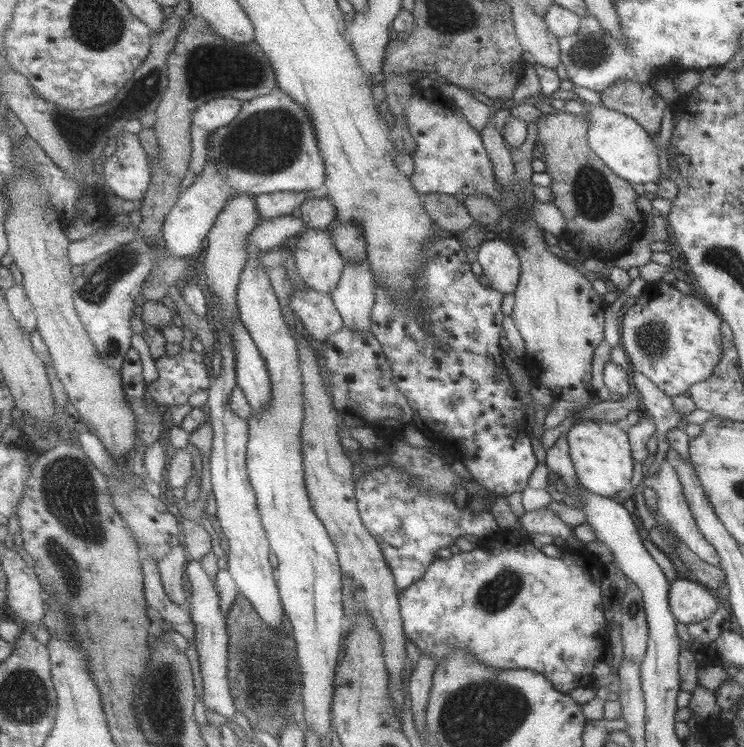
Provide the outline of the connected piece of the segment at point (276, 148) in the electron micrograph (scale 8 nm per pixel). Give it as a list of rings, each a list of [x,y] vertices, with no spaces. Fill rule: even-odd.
[[[277,87],[271,94],[265,96],[257,96],[250,100],[244,101],[242,104],[241,114],[231,122],[225,128],[219,128],[219,130],[213,131],[213,136],[209,138],[209,160],[206,164],[205,170],[196,178],[196,181],[189,186],[186,186],[177,204],[171,209],[171,212],[167,215],[164,222],[163,236],[166,242],[166,250],[171,252],[171,255],[175,259],[185,259],[187,257],[195,256],[201,249],[203,244],[207,243],[207,238],[210,235],[211,229],[218,222],[218,216],[223,212],[223,209],[230,202],[230,198],[242,192],[243,194],[271,194],[272,192],[310,192],[318,190],[327,180],[326,164],[323,160],[322,153],[318,147],[318,137],[315,133],[315,127],[313,127],[313,121],[311,117],[307,115],[307,111],[298,103],[292,96],[289,96],[286,92],[283,92]]]

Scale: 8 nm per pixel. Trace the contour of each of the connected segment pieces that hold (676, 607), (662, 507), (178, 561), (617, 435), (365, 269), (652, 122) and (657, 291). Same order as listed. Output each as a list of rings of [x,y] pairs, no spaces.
[[[677,577],[669,585],[667,602],[676,622],[691,624],[709,618],[719,607],[714,592],[697,581]]]
[[[665,458],[654,478],[650,478],[647,474],[645,477],[646,478],[643,480],[644,485],[651,488],[657,495],[655,505],[657,508],[656,512],[663,516],[663,519],[669,524],[671,530],[675,532],[677,538],[681,540],[689,550],[692,550],[701,560],[703,560],[703,562],[711,565],[713,570],[716,569],[720,558],[717,556],[715,549],[703,539],[703,535],[699,533],[697,525],[695,525],[695,521],[693,521],[693,517],[689,512],[689,506],[682,493],[682,486],[675,473],[673,462],[667,462]]]
[[[181,544],[175,547],[160,565],[162,583],[166,588],[167,595],[173,603],[181,607],[188,606],[184,580],[187,576],[186,566],[189,561],[189,551],[184,544]]]
[[[575,422],[565,434],[568,454],[578,484],[587,491],[605,498],[613,498],[619,491],[630,485],[633,460],[628,434],[609,422]]]
[[[369,260],[361,261],[359,265],[345,264],[345,272],[341,277],[337,288],[330,294],[344,318],[344,326],[348,326],[355,332],[372,331],[372,312],[375,306],[375,275]]]
[[[619,79],[600,93],[600,104],[633,118],[651,137],[659,134],[663,110],[668,105],[648,83]]]
[[[652,282],[646,284],[641,294],[636,297],[636,301],[631,306],[624,306],[619,315],[619,327],[620,327],[620,343],[623,346],[624,354],[629,362],[629,370],[640,372],[644,374],[661,392],[664,392],[667,396],[677,396],[678,394],[686,394],[688,388],[696,382],[705,380],[713,370],[713,367],[719,362],[722,355],[722,336],[720,333],[720,324],[723,321],[721,317],[715,314],[715,309],[709,304],[695,298],[692,294],[683,295],[679,290],[671,285],[664,284],[664,282]]]

